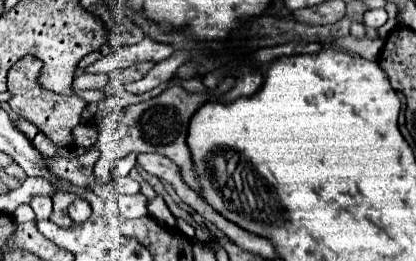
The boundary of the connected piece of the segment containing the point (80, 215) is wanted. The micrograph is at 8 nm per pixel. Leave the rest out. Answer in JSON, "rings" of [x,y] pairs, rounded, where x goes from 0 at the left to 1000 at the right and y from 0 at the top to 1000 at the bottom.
{"rings":[[[185,762],[180,778],[166,785],[166,831],[185,854],[200,854],[219,831],[219,785],[204,762]]]}

